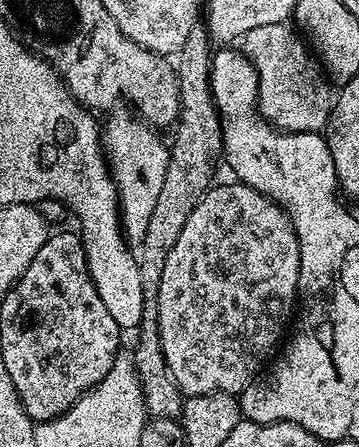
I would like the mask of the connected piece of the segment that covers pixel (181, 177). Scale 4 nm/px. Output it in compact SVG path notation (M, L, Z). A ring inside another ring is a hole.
M204 24L193 26L184 41L183 49L175 59L177 88L180 95L180 113L173 129L173 143L169 145L169 165L162 190L153 210L143 241L137 247L137 268L142 282L144 315L137 328L137 343L131 353L133 365L139 377L146 414L153 419L176 420L181 413L183 396L167 369L162 353L157 323L157 297L164 262L171 248L179 239L180 230L187 223L191 210L195 209L212 186L215 151L220 152L224 143L221 135L221 119L210 91L210 65L213 42Z

